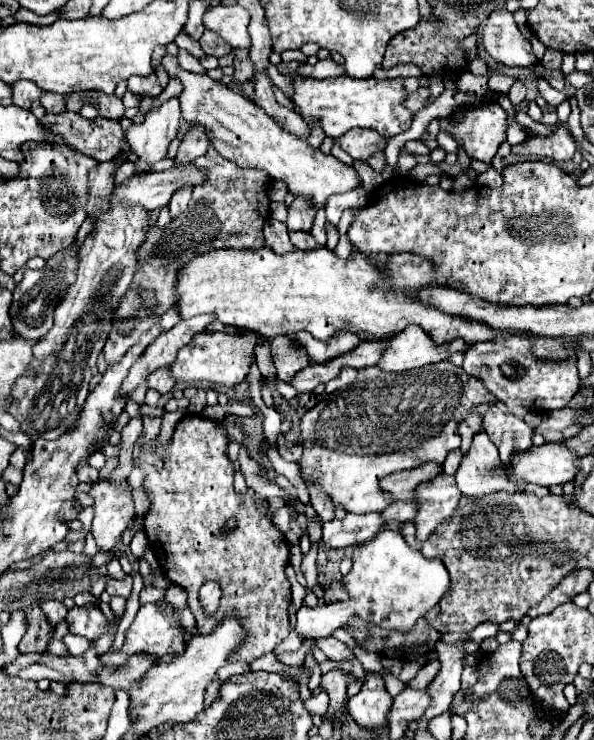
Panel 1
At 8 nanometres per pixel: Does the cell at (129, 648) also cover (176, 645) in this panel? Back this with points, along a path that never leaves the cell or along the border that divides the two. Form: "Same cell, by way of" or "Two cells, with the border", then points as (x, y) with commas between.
Same cell, by way of (138, 640), (173, 634)

